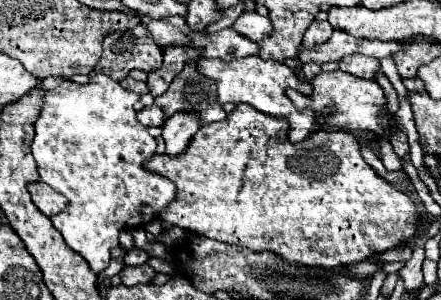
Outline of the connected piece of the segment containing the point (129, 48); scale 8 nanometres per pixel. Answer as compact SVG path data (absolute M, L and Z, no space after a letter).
M143 22L133 30L109 32L103 40L103 56L95 66L97 74L107 74L113 80L127 78L129 70L137 68L153 72L163 64L163 50L153 40Z

